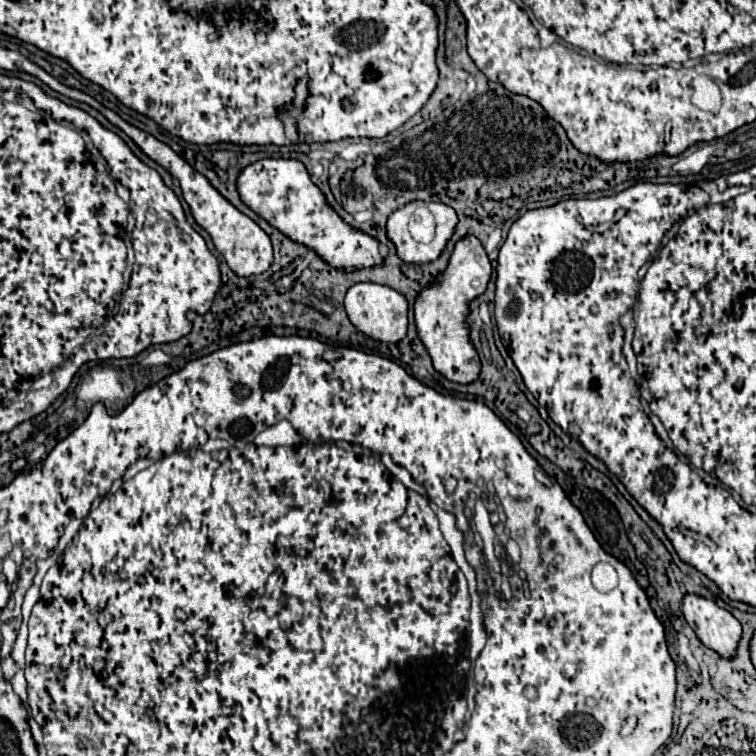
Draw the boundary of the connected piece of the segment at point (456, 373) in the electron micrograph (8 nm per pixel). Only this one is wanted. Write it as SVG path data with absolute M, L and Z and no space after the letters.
M467 234L465 238L455 242L447 268L437 276L435 284L429 284L427 288L423 288L415 302L417 304L415 324L419 330L419 340L427 348L435 370L451 382L469 384L469 382L475 382L479 376L481 362L469 338L469 332L471 332L469 312L471 312L471 302L487 290L489 278L491 278L491 264L489 264L487 252L483 244L477 238L473 238L473 234Z

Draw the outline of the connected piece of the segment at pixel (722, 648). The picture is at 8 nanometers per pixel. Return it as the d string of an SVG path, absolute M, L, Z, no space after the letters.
M685 594L681 610L687 624L707 648L725 658L735 654L737 642L741 638L741 624L731 612L697 594Z

